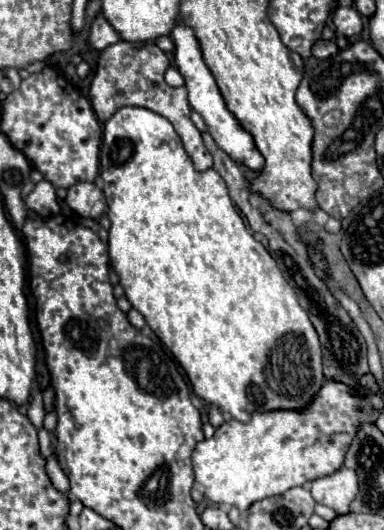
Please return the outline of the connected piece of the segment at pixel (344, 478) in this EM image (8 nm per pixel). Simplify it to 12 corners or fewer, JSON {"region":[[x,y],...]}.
{"region":[[348,467],[312,481],[316,503],[338,513],[358,493],[358,477]]}

